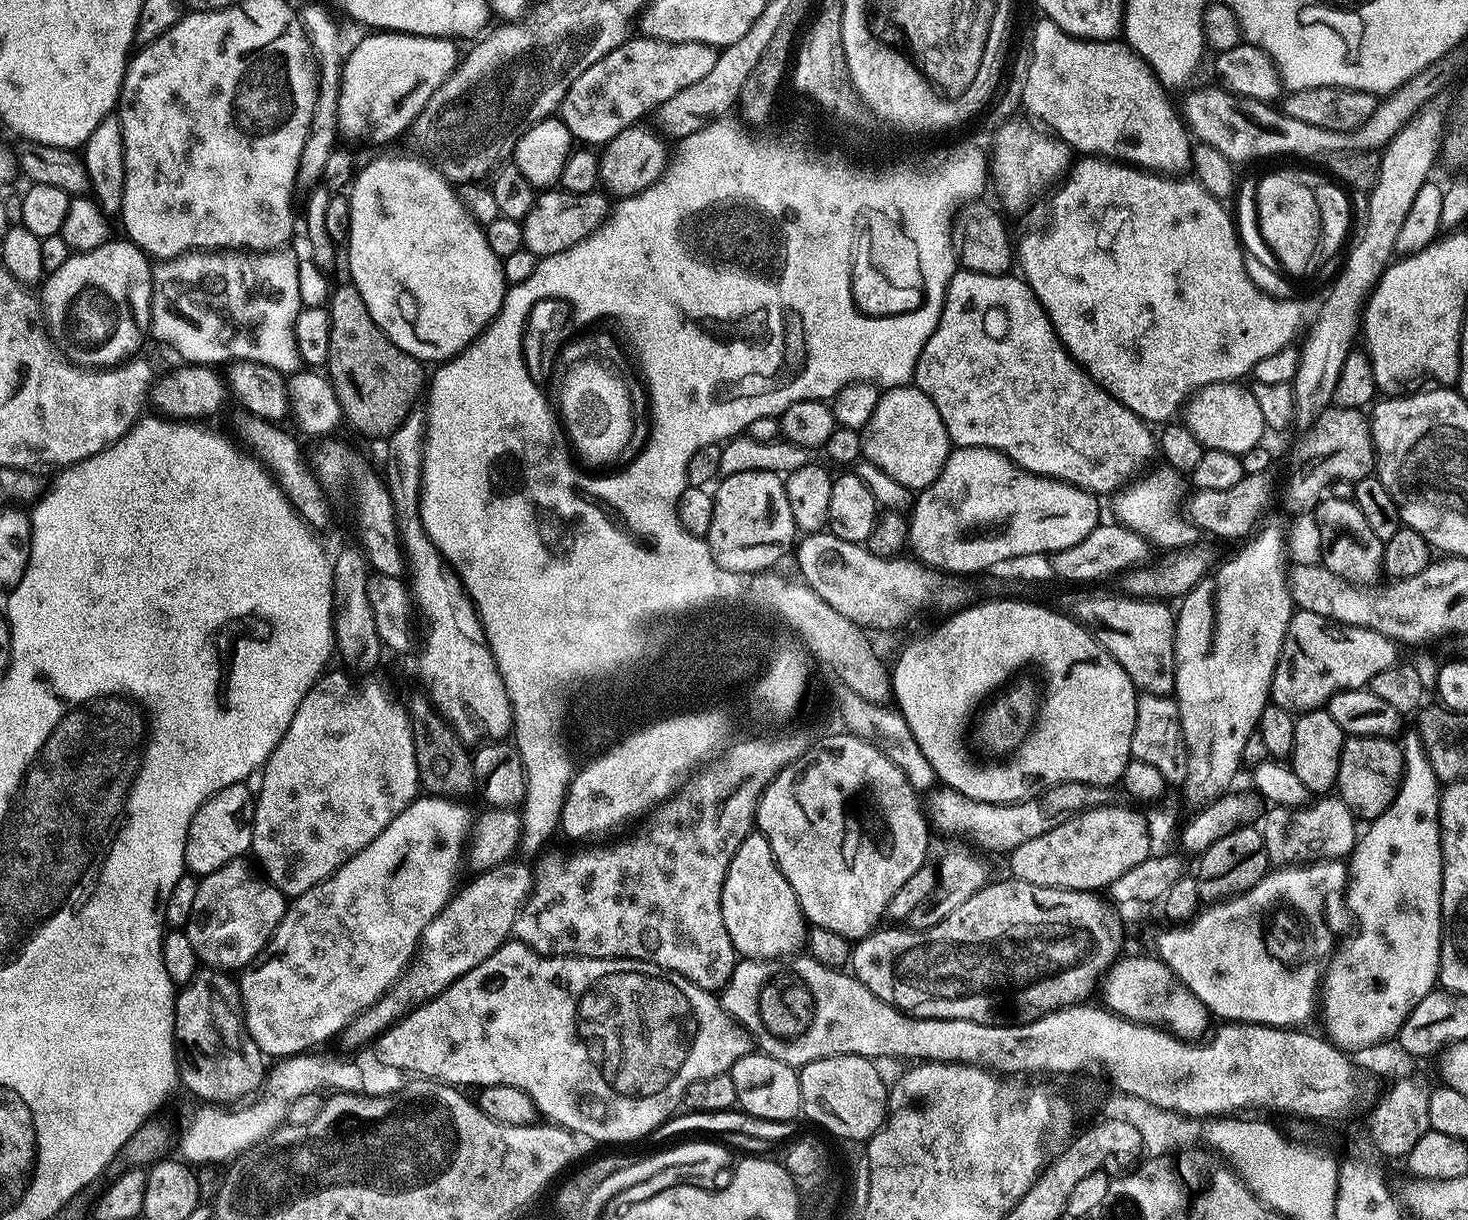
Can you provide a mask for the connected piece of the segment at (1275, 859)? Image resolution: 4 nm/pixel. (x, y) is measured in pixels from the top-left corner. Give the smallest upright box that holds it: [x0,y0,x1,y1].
[1258,794,1357,866]

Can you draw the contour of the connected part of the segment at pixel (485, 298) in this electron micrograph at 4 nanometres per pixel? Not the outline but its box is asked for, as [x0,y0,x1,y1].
[346,156,506,362]

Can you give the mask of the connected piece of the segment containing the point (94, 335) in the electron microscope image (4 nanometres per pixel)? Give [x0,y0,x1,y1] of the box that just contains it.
[38,238,152,370]

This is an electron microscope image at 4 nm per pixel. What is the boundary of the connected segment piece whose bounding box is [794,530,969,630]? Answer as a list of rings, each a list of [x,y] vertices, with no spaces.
[[[827,530],[807,533],[803,539],[794,548],[796,564],[800,567],[799,579],[818,598],[838,610],[842,618],[850,618],[850,622],[865,630],[900,628],[919,612],[952,614],[969,603],[968,588],[960,581],[963,579],[929,568],[915,558],[887,560],[876,556],[864,544],[842,542],[842,538]]]

